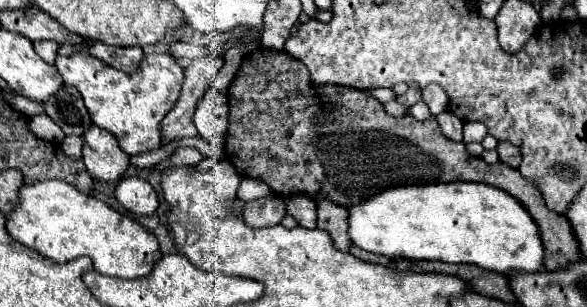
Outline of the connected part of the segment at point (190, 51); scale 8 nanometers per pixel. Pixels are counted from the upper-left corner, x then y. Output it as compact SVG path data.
M176 42L172 44L170 48L172 56L180 58L180 56L186 56L186 58L198 58L202 54L202 48L196 46L196 44L190 44L190 42Z

